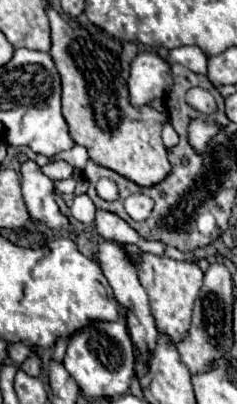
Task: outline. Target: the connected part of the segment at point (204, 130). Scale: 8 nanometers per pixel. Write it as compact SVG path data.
M191 119L189 121L189 133L187 133L191 147L195 151L205 151L205 147L213 139L213 135L217 135L217 131L221 131L221 127L217 123L203 121L203 119Z

